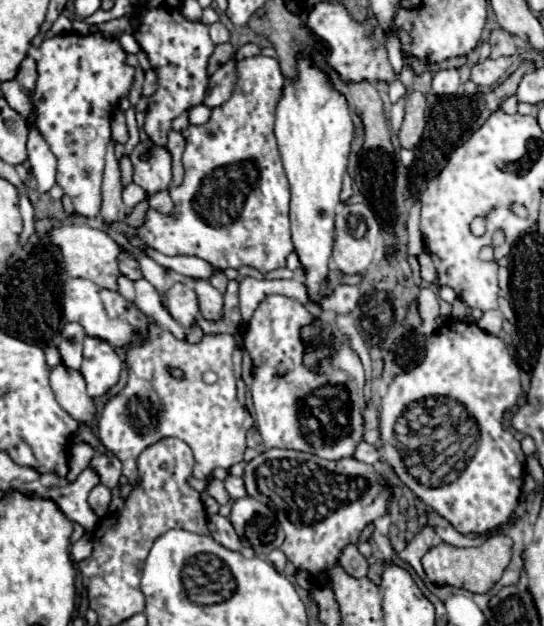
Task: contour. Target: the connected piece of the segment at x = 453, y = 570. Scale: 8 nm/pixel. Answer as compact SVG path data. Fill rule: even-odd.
M494 534L476 548L456 548L446 542L440 542L438 546L426 552L426 556L422 558L422 566L434 584L450 584L456 588L484 594L500 580L502 572L510 564L510 556L512 556L512 538L506 534Z

